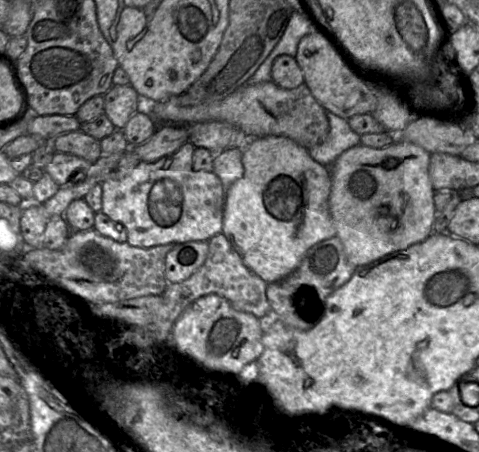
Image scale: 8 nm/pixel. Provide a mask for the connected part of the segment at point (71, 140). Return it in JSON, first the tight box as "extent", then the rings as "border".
{"extent":[52,129,102,163],"border":[[[80,129],[60,134],[52,140],[53,150],[84,158],[93,163],[102,154],[100,140],[82,132]]]}

